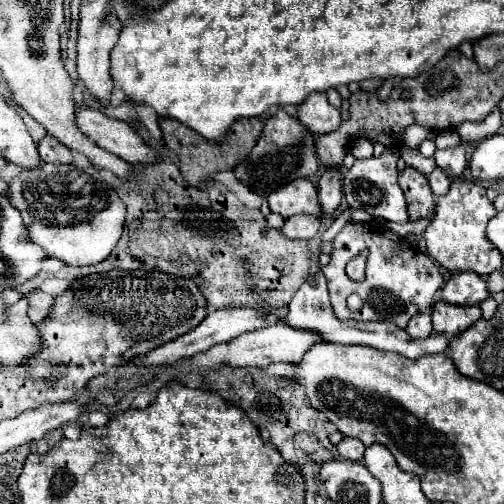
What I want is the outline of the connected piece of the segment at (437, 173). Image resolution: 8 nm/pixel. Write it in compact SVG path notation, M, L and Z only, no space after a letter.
M434 169L430 175L428 175L428 181L430 181L430 187L432 187L432 193L434 193L434 197L440 197L440 195L444 195L444 193L448 193L448 189L450 189L450 183L452 183L452 179L450 179L450 175L446 173L446 171L442 171L442 169Z

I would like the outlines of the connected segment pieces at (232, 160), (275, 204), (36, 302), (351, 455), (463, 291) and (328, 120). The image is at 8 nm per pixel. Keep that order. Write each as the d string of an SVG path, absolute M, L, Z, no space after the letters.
M162 115L158 117L164 143L174 153L176 163L190 185L202 185L204 179L210 177L212 173L216 173L220 169L232 169L236 163L240 163L240 159L244 161L244 155L248 155L248 151L260 139L264 121L266 121L266 117L248 117L248 119L240 117L228 127L226 137L222 141L208 141L172 117L162 117Z
M296 179L284 189L270 193L268 203L272 213L278 213L282 217L292 217L298 213L320 213L320 207L316 205L316 187L308 179Z
M32 291L28 295L30 299L30 309L28 309L28 317L34 325L40 325L52 311L52 305L54 305L54 297L52 295L46 295L42 291Z
M344 437L338 445L336 445L338 453L344 457L344 459L350 459L350 461L362 461L364 457L364 443L360 439L354 439L354 437Z
M464 271L446 281L442 299L454 305L478 305L484 299L488 299L488 287L486 279L476 275L474 271Z
M312 93L298 105L298 119L312 133L332 133L340 127L340 111L332 107L326 99L326 93Z

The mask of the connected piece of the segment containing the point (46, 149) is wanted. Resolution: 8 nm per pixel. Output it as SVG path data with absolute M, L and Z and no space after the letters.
M50 135L38 143L38 151L44 163L72 163L72 151Z

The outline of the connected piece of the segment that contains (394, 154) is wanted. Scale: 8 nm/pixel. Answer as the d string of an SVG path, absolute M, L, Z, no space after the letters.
M386 149L386 153L382 157L354 161L352 169L348 169L342 177L342 191L346 195L350 209L362 209L362 211L370 213L372 217L382 217L382 219L388 219L394 223L408 221L404 193L398 185L398 169L396 169L398 157L400 157L398 149Z

